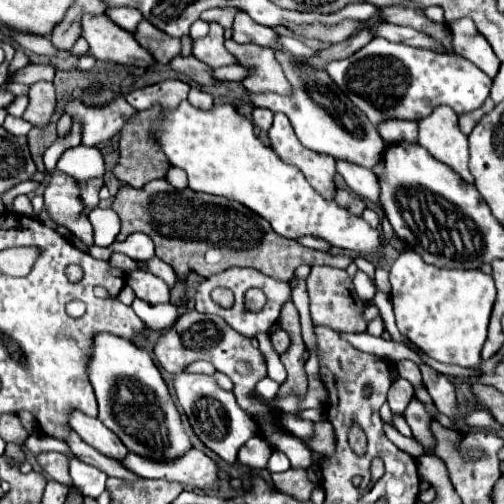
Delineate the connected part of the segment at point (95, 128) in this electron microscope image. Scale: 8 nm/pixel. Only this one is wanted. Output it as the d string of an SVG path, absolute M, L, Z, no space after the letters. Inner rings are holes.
M117 97L105 107L89 107L73 99L67 103L65 111L81 123L81 145L87 147L111 141L135 115L135 109L123 97Z

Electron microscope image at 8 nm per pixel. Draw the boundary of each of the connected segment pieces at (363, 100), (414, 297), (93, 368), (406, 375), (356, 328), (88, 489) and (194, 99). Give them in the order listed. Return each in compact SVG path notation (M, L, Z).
M379 37L369 41L351 57L331 61L325 71L373 125L387 119L421 121L437 105L449 105L457 115L471 113L485 103L491 89L491 79L477 65L457 53L441 55Z
M407 249L391 267L391 285L391 303L401 335L413 341L431 359L445 365L469 369L481 365L481 349L487 339L489 315L497 297L491 275L483 271L439 269Z
M99 333L89 361L89 379L97 395L101 423L109 427L131 453L153 461L173 461L191 449L181 415L145 349L139 349L127 339Z
M399 361L397 363L397 371L399 371L399 375L403 377L403 379L407 379L415 389L423 389L425 385L423 385L423 379L421 379L421 371L419 371L419 367L413 363L413 361Z
M319 265L311 267L311 273L307 277L307 295L309 295L311 321L315 325L325 325L335 331L349 331L349 333L359 333L367 329L361 317L363 301L357 297L347 271L341 271L337 267L319 267Z
M71 457L69 461L71 461L71 477L73 477L73 483L79 489L79 493L85 497L97 499L105 491L107 475L91 465L85 465L83 461L79 461L75 457Z
M193 87L191 93L189 93L189 103L201 111L209 111L213 109L213 97L209 93L205 93L203 89L199 87Z

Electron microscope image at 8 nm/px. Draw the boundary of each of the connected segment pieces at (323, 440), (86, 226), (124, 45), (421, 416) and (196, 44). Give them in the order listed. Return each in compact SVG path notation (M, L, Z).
M329 421L315 423L315 437L311 439L311 449L323 455L333 455L335 453L335 429Z
M53 171L51 181L43 193L49 217L57 225L65 225L71 233L81 239L87 247L93 247L93 229L89 219L83 215L77 181L65 173Z
M83 17L83 37L91 47L91 55L101 61L111 61L119 65L133 65L141 69L151 69L155 59L151 53L133 41L133 33L121 29L109 17Z
M413 397L409 401L409 405L405 409L405 419L407 419L407 423L409 423L411 431L413 431L413 437L417 441L421 441L427 449L433 447L433 437L429 433L429 421L431 421L431 417L429 417L425 405L417 397Z
M209 23L209 35L203 39L193 41L193 55L211 65L211 67L225 67L225 65L237 65L237 59L225 49L223 37L225 29L219 23Z

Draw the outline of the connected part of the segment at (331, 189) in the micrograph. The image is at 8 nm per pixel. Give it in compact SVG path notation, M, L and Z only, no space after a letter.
M275 113L273 127L269 129L269 141L279 159L289 165L295 165L323 199L327 201L335 199L337 191L333 181L337 173L335 157L303 147L299 137L295 135L291 121L283 113Z

